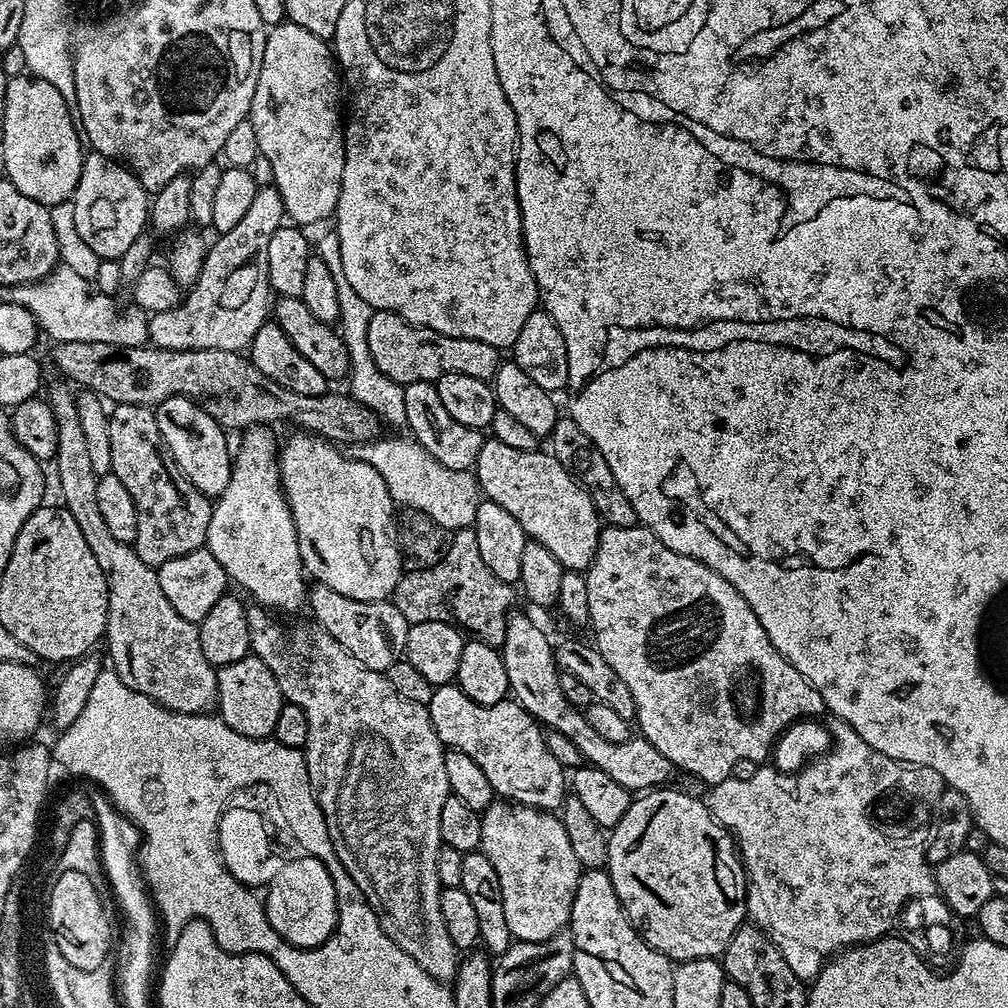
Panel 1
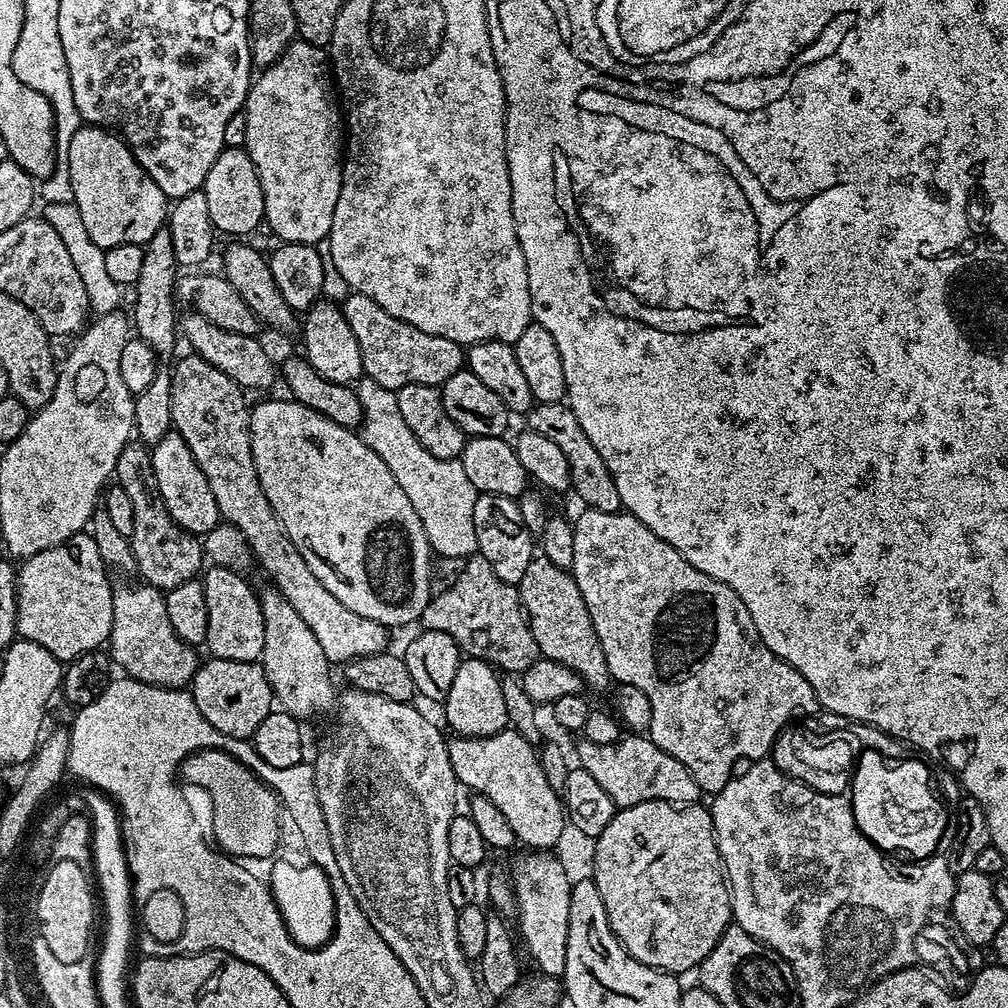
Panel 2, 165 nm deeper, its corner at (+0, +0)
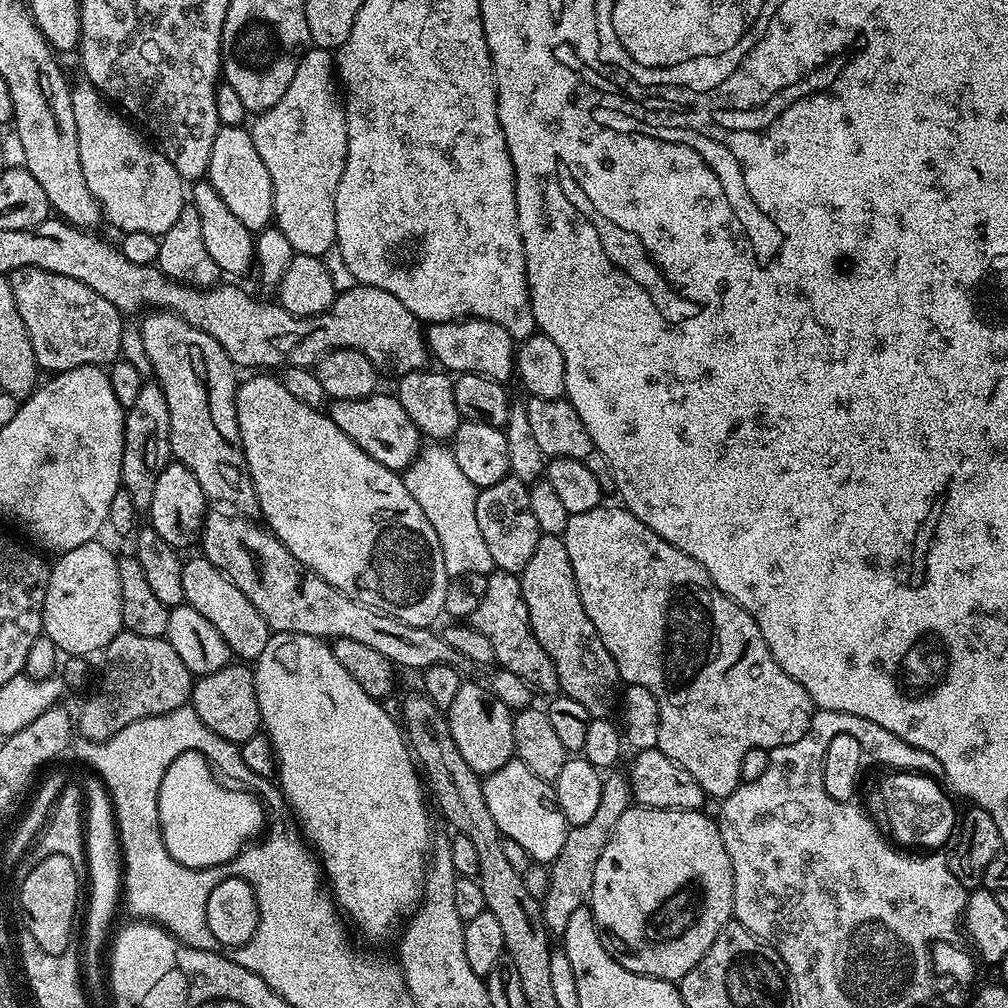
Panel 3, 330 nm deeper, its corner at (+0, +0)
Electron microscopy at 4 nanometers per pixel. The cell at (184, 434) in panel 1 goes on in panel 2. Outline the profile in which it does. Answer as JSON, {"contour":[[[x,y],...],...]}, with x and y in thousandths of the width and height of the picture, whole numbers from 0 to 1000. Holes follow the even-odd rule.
{"contour":[[[168,427],[156,440],[150,441],[151,465],[157,478],[159,492],[163,496],[169,514],[178,524],[184,524],[191,532],[201,533],[214,521],[220,513],[216,506],[216,498],[212,498],[212,489],[208,486],[208,478],[204,478],[204,470],[192,458],[192,450],[188,450],[188,442],[173,427]]]}

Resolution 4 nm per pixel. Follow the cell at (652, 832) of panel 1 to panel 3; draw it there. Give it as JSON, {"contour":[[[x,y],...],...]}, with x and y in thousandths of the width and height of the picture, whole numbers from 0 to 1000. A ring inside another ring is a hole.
{"contour":[[[628,800],[613,812],[613,819],[609,819],[609,827],[605,827],[605,835],[601,835],[601,843],[597,843],[597,851],[593,851],[593,859],[589,859],[589,875],[585,900],[587,913],[591,916],[591,924],[595,926],[602,941],[608,950],[621,962],[632,964],[638,968],[648,968],[654,972],[674,974],[682,964],[688,962],[692,954],[704,942],[708,931],[712,931],[712,923],[727,912],[726,892],[728,891],[728,867],[724,859],[724,847],[720,847],[720,839],[716,835],[713,816],[701,810],[701,805],[686,802],[640,802]]]}

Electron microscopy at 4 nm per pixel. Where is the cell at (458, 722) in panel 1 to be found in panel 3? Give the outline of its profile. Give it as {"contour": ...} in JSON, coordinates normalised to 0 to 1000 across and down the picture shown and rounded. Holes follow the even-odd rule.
{"contour":[[[511,752],[504,754],[498,764],[490,764],[479,771],[478,777],[482,801],[486,803],[497,830],[514,835],[514,839],[518,839],[530,855],[552,853],[554,843],[558,843],[558,835],[562,835],[565,818],[552,795],[551,781],[545,775],[534,772],[526,760]]]}

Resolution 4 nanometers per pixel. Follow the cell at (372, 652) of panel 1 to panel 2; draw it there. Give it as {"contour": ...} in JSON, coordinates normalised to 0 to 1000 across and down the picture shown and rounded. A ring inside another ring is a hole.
{"contour":[[[180,352],[171,366],[171,425],[183,436],[185,442],[188,442],[192,458],[196,458],[200,470],[204,470],[204,478],[208,478],[208,486],[212,489],[212,498],[216,498],[219,513],[225,519],[231,520],[244,533],[247,547],[253,557],[262,563],[262,567],[271,575],[267,576],[274,586],[282,590],[284,597],[288,597],[292,605],[296,605],[296,610],[299,611],[300,617],[304,617],[308,629],[315,633],[315,641],[319,641],[319,649],[323,649],[326,657],[340,661],[346,655],[382,646],[386,642],[386,624],[367,613],[359,613],[359,609],[351,609],[351,605],[339,601],[339,597],[335,597],[335,593],[331,593],[331,589],[327,589],[327,585],[323,585],[323,581],[319,581],[319,577],[312,573],[312,565],[304,562],[304,554],[296,550],[296,542],[288,538],[288,530],[284,530],[276,510],[272,510],[256,478],[256,466],[252,462],[246,418],[248,401],[242,398],[243,386],[237,385],[227,373],[220,371],[220,367],[208,363],[208,359],[204,359],[198,353],[186,352],[183,354]]]}

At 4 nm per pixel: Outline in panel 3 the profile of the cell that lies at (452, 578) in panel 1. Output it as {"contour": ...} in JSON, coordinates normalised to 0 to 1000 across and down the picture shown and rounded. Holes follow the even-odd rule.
{"contour":[[[492,565],[484,571],[482,589],[474,597],[472,604],[468,606],[466,618],[478,629],[482,629],[482,633],[486,633],[492,650],[491,658],[495,662],[506,665],[506,669],[514,669],[514,673],[518,673],[523,677],[524,682],[533,688],[552,688],[556,687],[550,657],[546,657],[546,649],[538,645],[534,633],[528,631],[516,576],[509,568]]]}

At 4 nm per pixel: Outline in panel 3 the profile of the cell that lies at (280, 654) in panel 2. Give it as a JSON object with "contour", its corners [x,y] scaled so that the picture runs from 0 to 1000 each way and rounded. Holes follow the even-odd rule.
{"contour":[[[275,627],[267,630],[264,645],[260,645],[260,649],[252,657],[252,670],[254,691],[258,701],[258,717],[274,745],[274,764],[278,784],[282,787],[282,793],[286,795],[286,801],[290,803],[301,832],[305,834],[309,844],[316,852],[334,902],[344,912],[346,909],[357,920],[357,925],[361,929],[387,928],[389,917],[395,916],[396,918],[402,911],[408,910],[418,896],[421,887],[421,871],[427,860],[427,844],[431,839],[429,813],[425,811],[426,795],[423,793],[423,782],[394,711],[392,714],[380,702],[382,699],[378,695],[363,688],[363,685],[359,685],[359,681],[355,681],[355,677],[351,677],[351,673],[343,669],[339,657],[331,653],[328,642],[316,631],[305,631],[295,627]]]}

